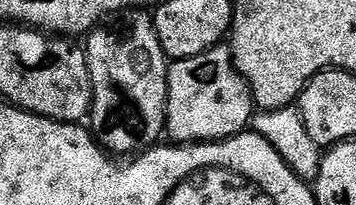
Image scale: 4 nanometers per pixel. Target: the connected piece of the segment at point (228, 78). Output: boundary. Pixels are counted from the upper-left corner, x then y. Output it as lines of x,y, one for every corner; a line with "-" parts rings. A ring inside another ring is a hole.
220,43
201,55
187,57
183,61
172,60
167,70
167,128
166,136
175,143
198,143
201,141
224,141
236,137
250,126
257,112
255,98
247,80
235,69
230,44

